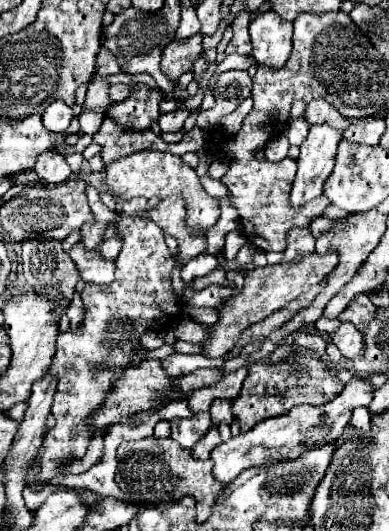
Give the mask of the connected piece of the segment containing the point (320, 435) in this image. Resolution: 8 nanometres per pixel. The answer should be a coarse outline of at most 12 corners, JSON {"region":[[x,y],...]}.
{"region":[[353,378],[323,406],[297,406],[211,450],[213,478],[297,458],[341,438],[373,388]]}

